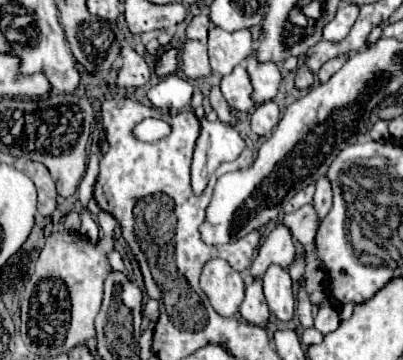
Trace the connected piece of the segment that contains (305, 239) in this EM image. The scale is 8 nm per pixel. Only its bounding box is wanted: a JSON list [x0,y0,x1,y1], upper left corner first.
[282,205,320,245]

